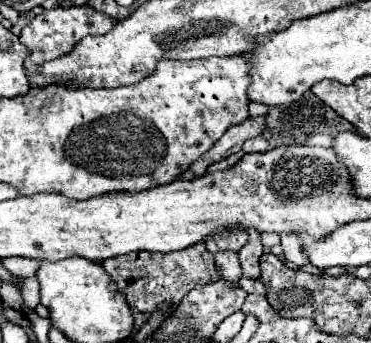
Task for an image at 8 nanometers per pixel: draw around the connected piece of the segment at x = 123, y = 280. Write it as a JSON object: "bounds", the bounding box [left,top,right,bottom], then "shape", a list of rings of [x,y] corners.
{"bounds":[102,243,220,313],"shape":[[[196,243],[194,247],[188,247],[186,251],[174,251],[174,255],[158,255],[158,253],[130,253],[120,255],[114,259],[106,259],[102,263],[106,273],[116,281],[118,291],[126,297],[130,307],[136,307],[142,313],[154,313],[158,311],[158,305],[170,299],[172,311],[178,305],[178,301],[196,285],[206,285],[220,281],[220,275],[214,265],[214,257],[206,251],[204,243]]]}

